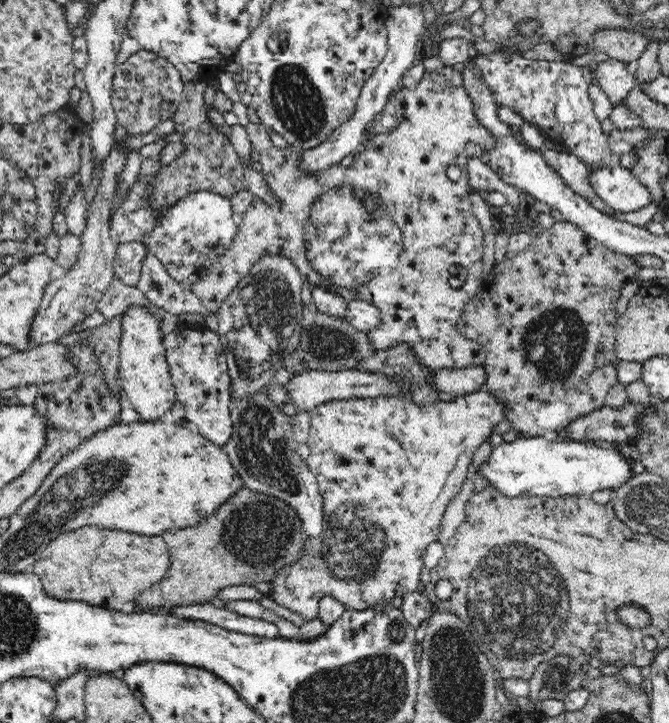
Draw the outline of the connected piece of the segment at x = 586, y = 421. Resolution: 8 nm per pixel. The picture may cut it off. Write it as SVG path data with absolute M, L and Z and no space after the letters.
M607 404L600 410L594 410L566 426L559 435L560 438L590 443L592 439L610 443L631 444L637 437L636 418L646 410L643 405L632 407L626 404L620 410L614 410Z

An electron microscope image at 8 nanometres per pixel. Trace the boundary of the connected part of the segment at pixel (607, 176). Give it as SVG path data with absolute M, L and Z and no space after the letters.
M615 163L594 170L590 182L598 196L618 213L637 211L653 202L650 188L630 169Z

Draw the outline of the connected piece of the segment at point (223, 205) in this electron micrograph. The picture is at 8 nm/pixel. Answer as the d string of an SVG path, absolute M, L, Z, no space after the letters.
M202 190L188 194L170 206L145 243L172 278L190 286L202 280L210 266L232 248L238 228L239 217L232 209L232 201L220 194Z

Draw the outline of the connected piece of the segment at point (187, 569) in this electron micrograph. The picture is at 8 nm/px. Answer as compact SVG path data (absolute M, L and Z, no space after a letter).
M244 486L196 526L165 531L161 537L170 550L171 569L160 582L133 601L134 607L141 611L168 612L210 603L231 586L272 583L283 569L305 558L308 540L302 519L292 505Z

